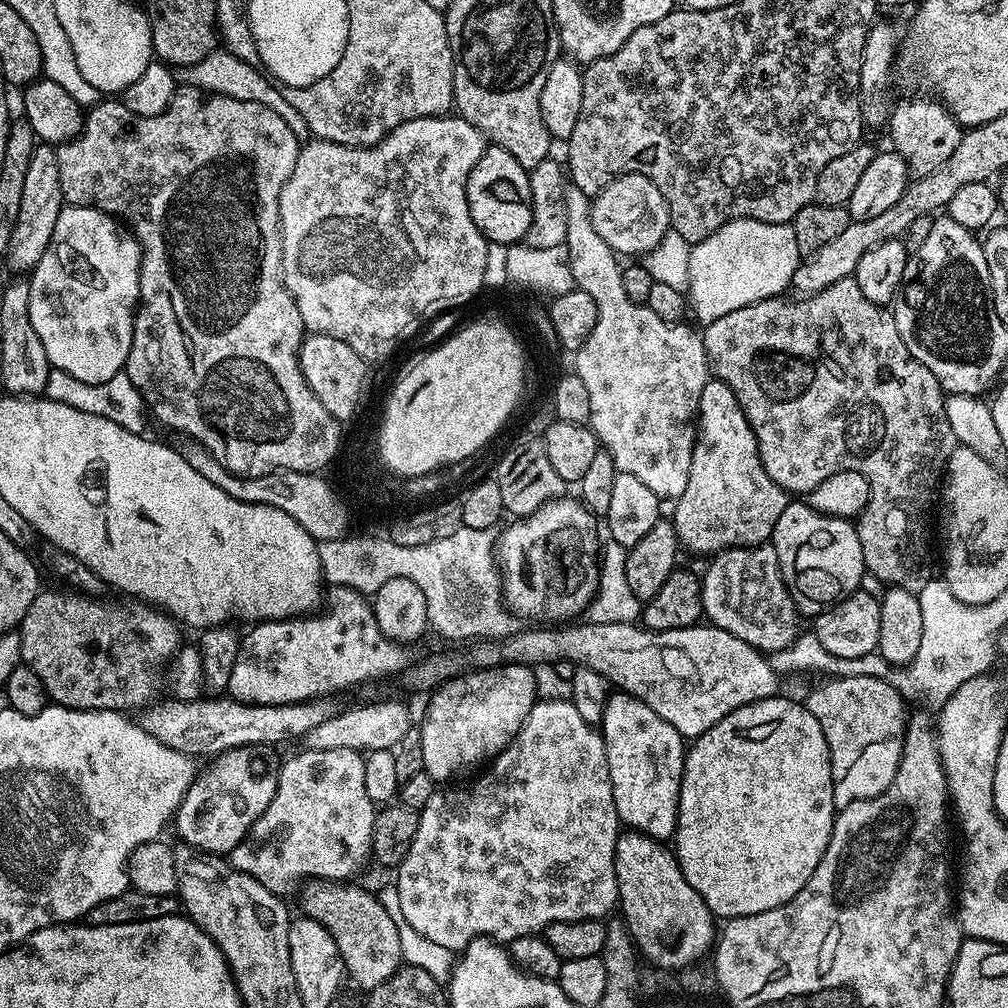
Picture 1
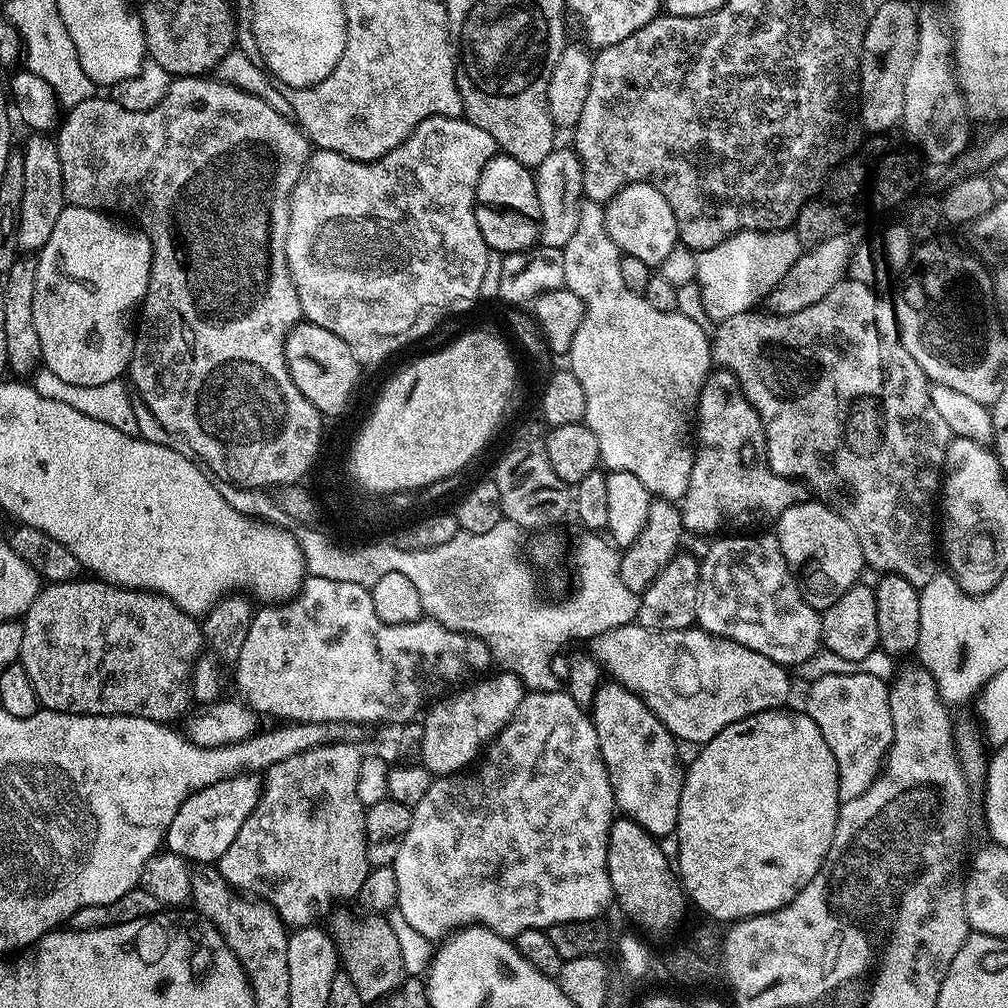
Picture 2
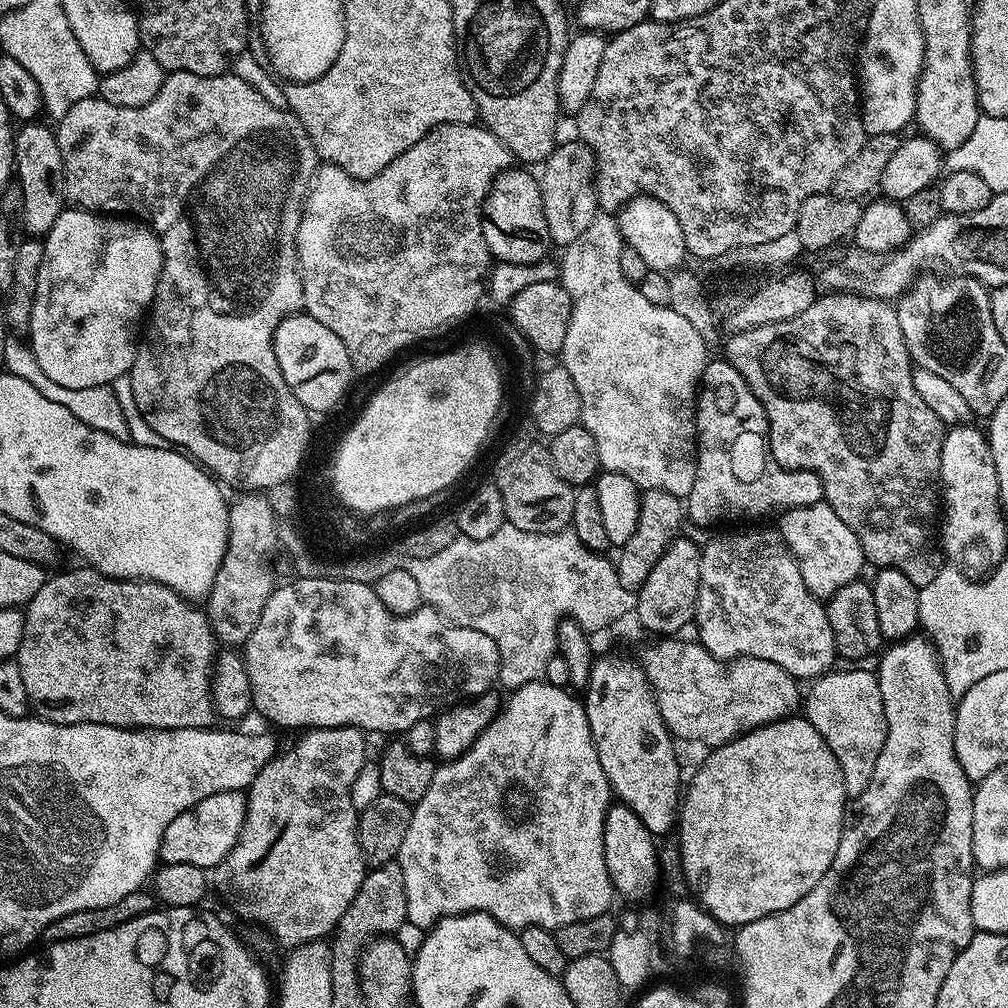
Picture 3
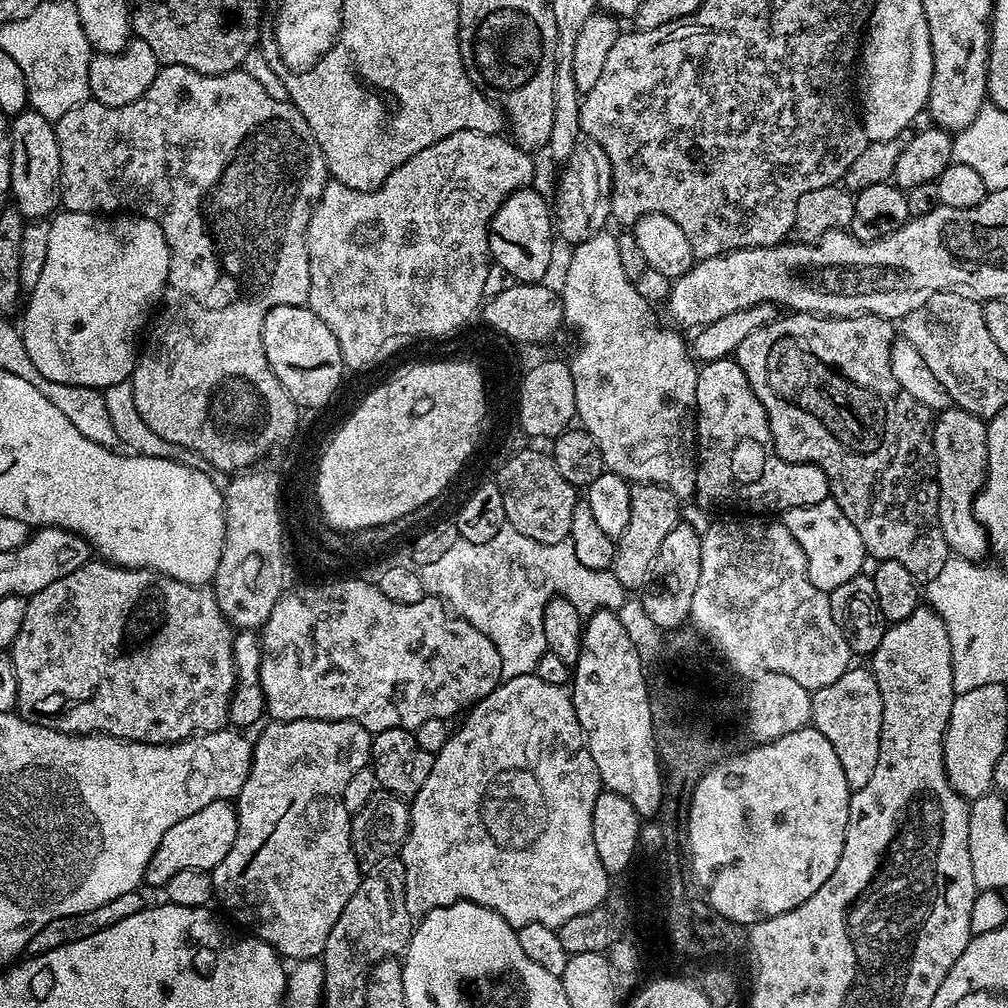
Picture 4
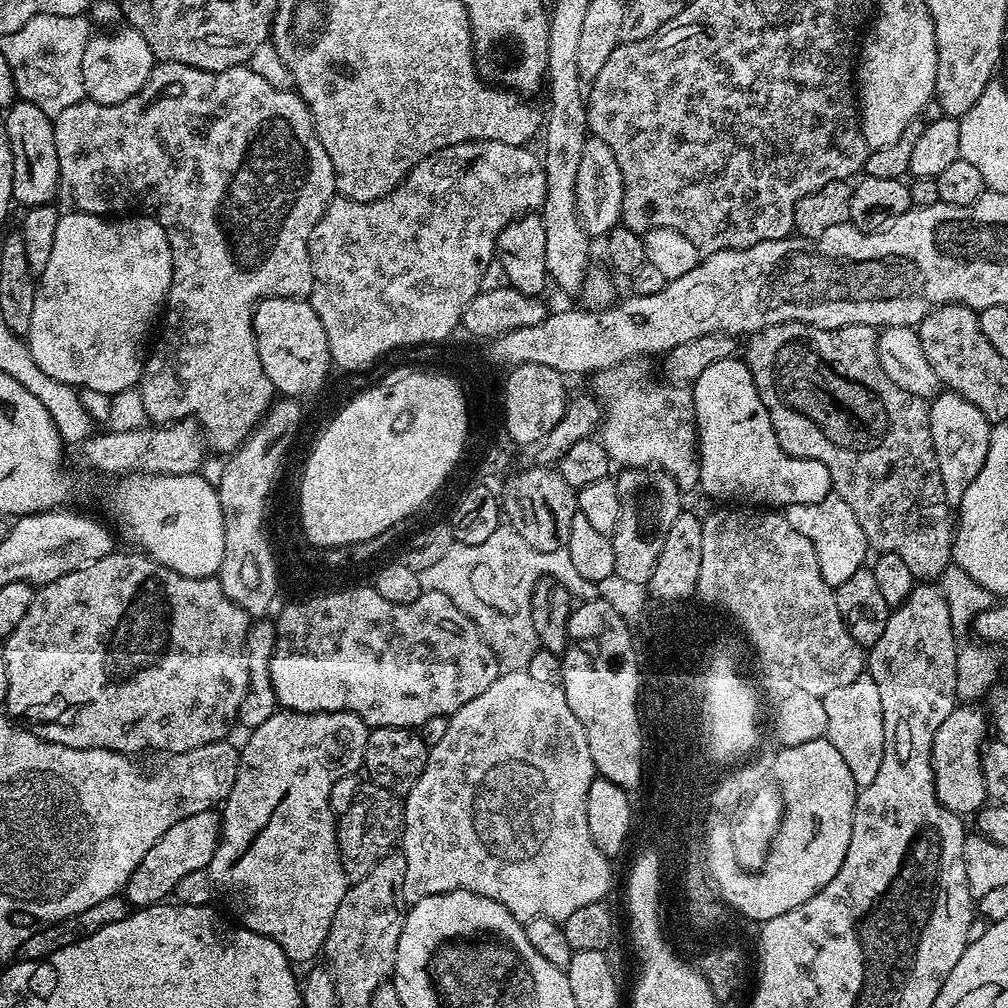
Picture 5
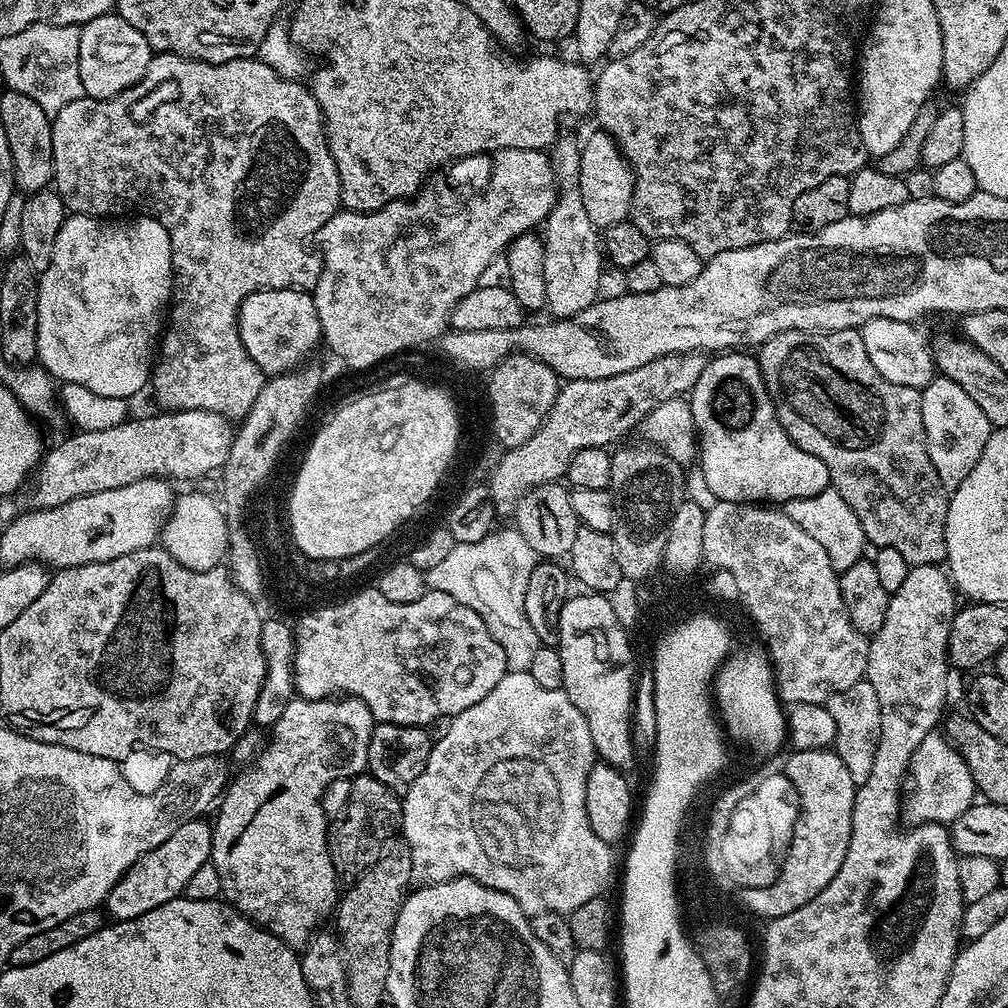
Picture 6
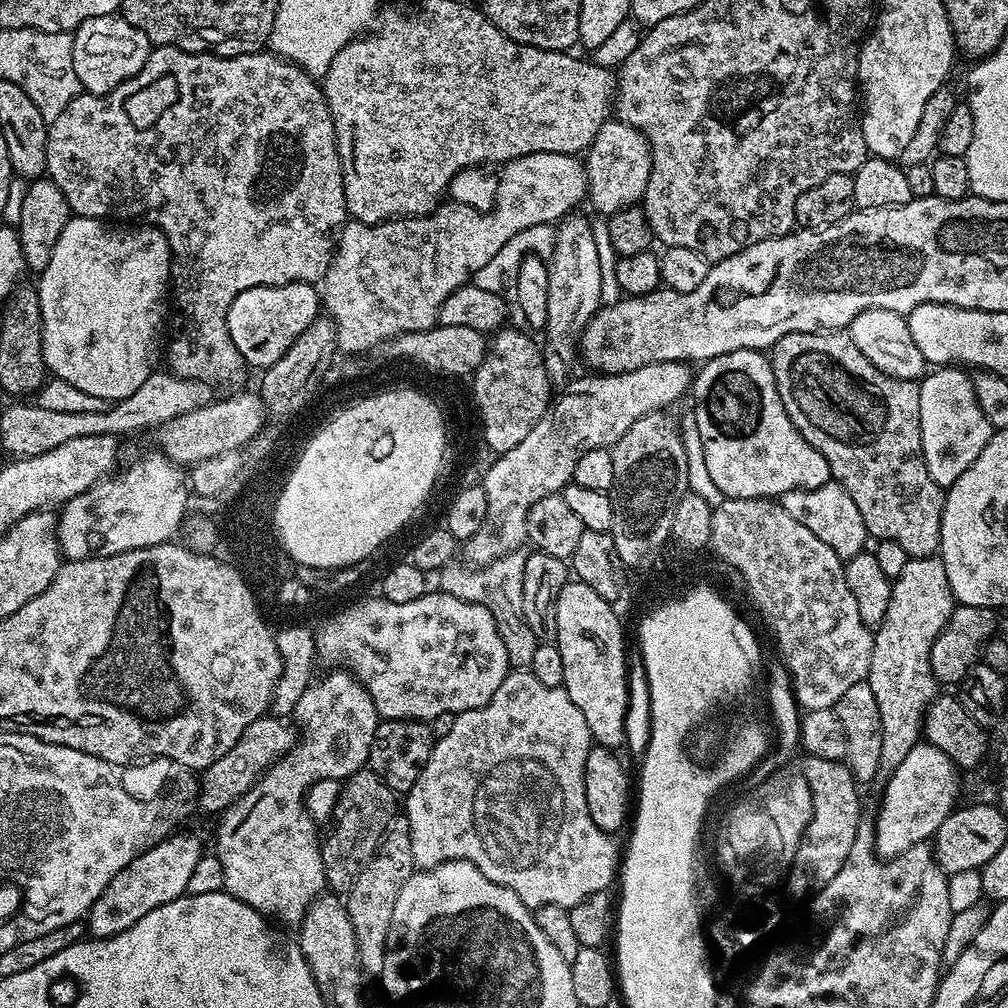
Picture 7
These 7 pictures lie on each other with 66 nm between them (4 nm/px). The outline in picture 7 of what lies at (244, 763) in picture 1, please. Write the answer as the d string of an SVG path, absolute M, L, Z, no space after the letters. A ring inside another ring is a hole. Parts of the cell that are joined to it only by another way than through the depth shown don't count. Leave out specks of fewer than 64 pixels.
M179 832L165 836L154 847L147 848L122 870L118 870L114 878L110 878L110 882L104 887L102 894L98 894L86 917L87 931L93 937L122 934L122 930L130 930L130 926L150 914L150 910L158 910L158 906L174 902L187 893L190 874L205 855L206 849L200 845L198 837L191 836L188 832Z

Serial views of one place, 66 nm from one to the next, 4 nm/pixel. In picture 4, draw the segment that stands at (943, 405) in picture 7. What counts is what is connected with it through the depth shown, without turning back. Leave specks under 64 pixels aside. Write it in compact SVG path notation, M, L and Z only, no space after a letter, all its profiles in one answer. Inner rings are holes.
M949 406L943 413L937 415L934 420L934 439L936 442L936 473L938 474L938 486L940 497L938 498L938 518L944 527L944 537L950 545L951 551L958 554L963 560L973 562L983 561L986 556L986 537L984 527L976 521L974 514L974 502L977 491L984 487L986 475L986 428L978 422L977 417L970 416L966 410Z

